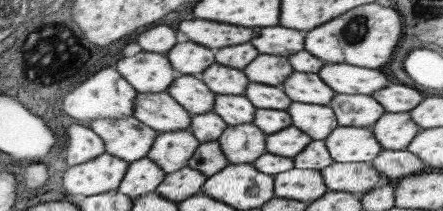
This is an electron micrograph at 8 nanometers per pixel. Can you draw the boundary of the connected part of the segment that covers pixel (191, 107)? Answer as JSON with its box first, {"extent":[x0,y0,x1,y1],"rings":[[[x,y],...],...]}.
{"extent":[166,74,215,115],"rings":[[[177,74],[166,90],[190,115],[210,112],[215,99],[215,94],[210,92],[198,78],[194,75]]]}

